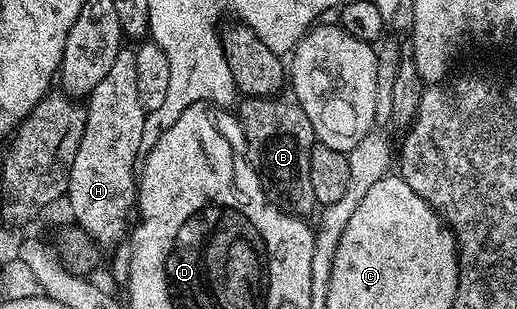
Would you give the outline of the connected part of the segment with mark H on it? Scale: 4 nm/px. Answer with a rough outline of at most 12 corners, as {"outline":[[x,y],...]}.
{"outline":[[123,46],[89,94],[65,195],[99,246],[127,235],[146,112]]}

